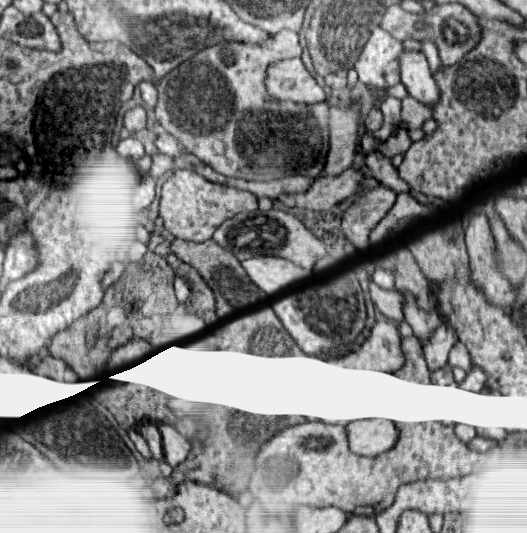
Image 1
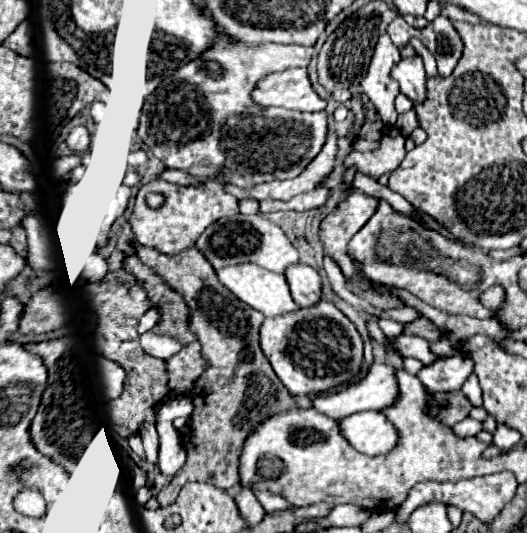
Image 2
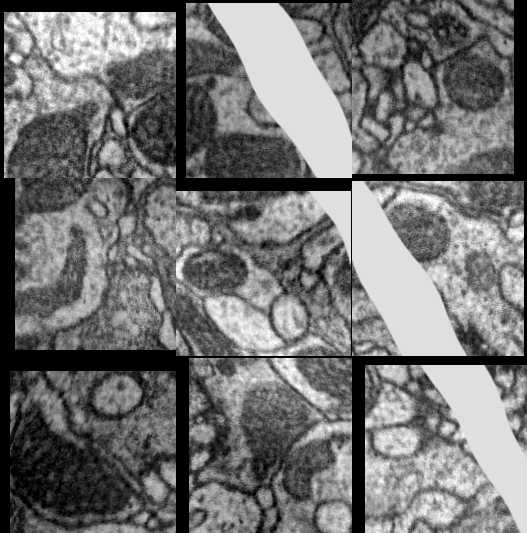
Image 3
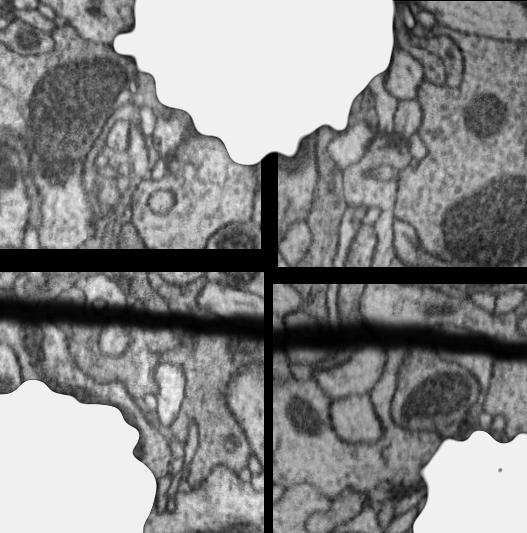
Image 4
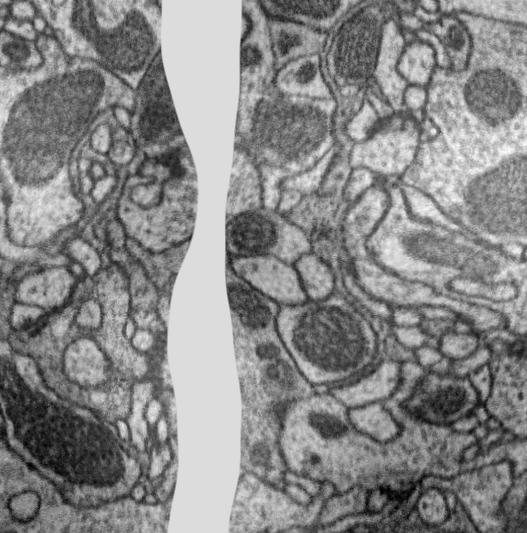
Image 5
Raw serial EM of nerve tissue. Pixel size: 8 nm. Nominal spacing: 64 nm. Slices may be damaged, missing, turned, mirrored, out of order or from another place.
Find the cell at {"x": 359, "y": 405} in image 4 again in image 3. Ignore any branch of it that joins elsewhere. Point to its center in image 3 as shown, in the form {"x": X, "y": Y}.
{"x": 401, "y": 442}

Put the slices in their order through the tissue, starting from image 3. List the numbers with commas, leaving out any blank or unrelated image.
3, 1, 2, 5, 4

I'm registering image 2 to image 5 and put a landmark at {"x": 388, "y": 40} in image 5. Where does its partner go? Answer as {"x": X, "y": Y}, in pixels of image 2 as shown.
{"x": 381, "y": 47}

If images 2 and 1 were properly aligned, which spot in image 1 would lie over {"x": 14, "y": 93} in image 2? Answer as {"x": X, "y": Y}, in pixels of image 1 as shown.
{"x": 5, "y": 81}

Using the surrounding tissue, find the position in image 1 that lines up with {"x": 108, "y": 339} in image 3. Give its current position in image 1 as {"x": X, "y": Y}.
{"x": 117, "y": 335}

